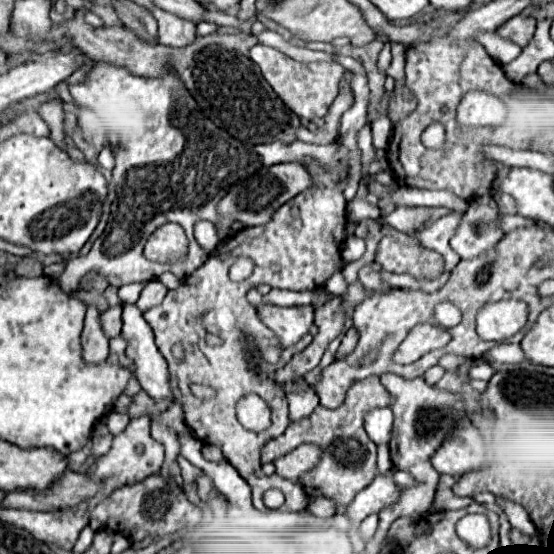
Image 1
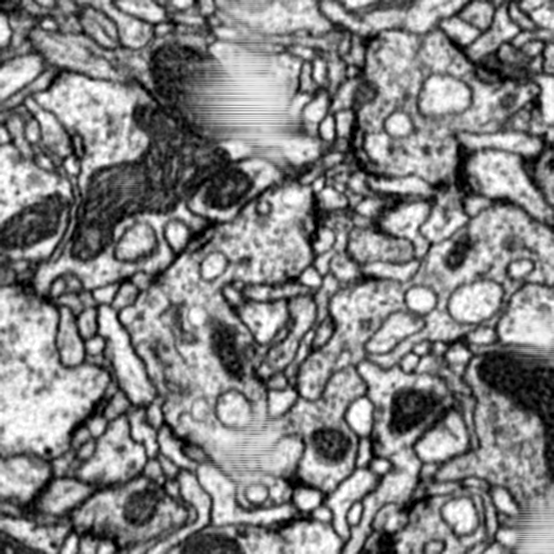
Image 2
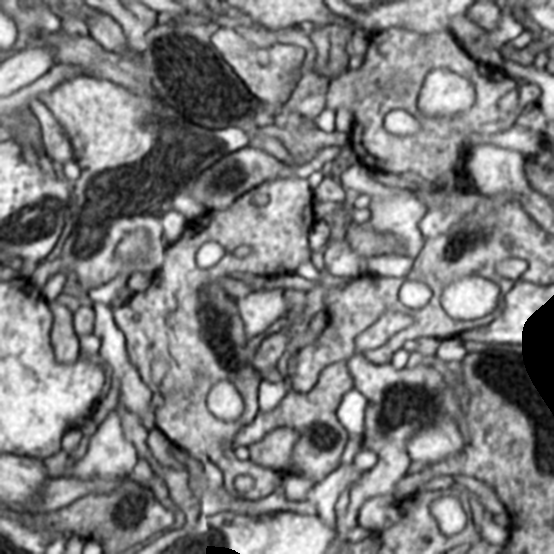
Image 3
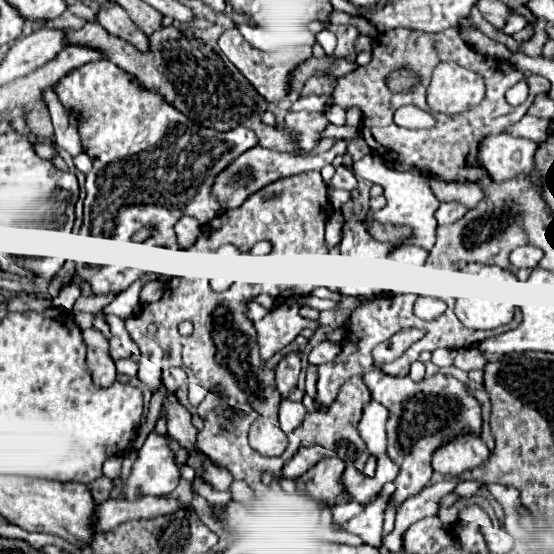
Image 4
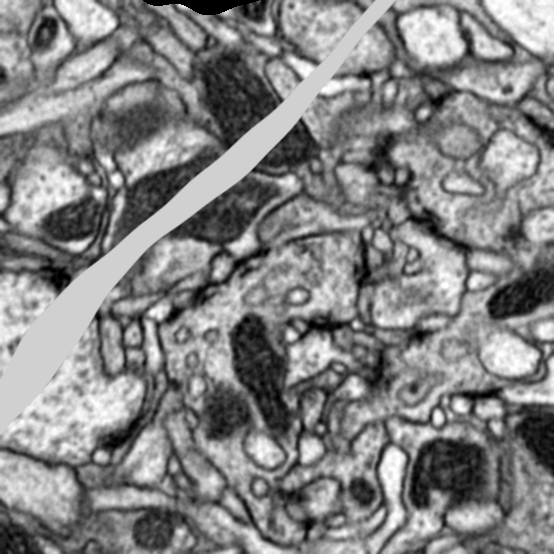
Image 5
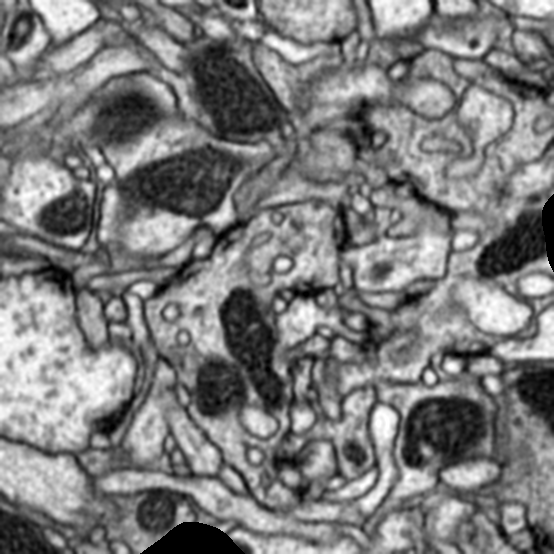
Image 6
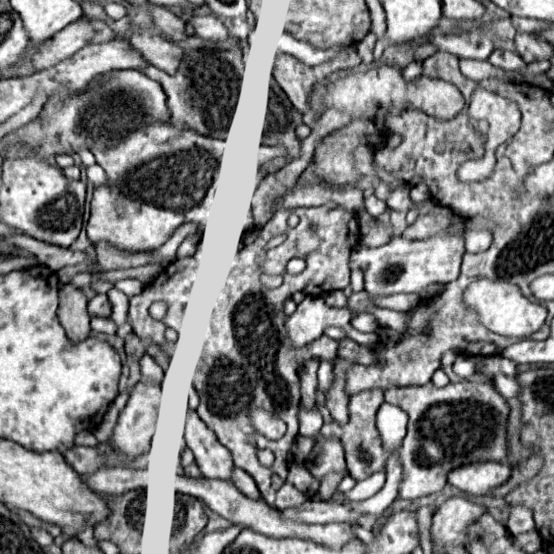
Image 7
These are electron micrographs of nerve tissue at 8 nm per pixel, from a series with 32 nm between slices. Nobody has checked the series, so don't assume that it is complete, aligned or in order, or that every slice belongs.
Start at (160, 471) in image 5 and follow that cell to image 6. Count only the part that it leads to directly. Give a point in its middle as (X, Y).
(144, 442)

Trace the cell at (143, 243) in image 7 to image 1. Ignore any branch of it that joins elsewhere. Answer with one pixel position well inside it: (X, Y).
(173, 165)

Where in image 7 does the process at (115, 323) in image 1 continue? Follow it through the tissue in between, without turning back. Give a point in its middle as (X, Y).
(99, 305)

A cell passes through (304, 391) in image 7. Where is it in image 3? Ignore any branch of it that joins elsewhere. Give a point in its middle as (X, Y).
(268, 356)

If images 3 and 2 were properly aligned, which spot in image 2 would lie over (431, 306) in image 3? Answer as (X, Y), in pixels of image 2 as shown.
(437, 309)

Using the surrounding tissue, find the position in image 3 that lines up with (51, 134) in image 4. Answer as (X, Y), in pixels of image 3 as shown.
(40, 145)

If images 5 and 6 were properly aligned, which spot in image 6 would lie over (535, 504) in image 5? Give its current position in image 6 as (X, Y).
(529, 454)

